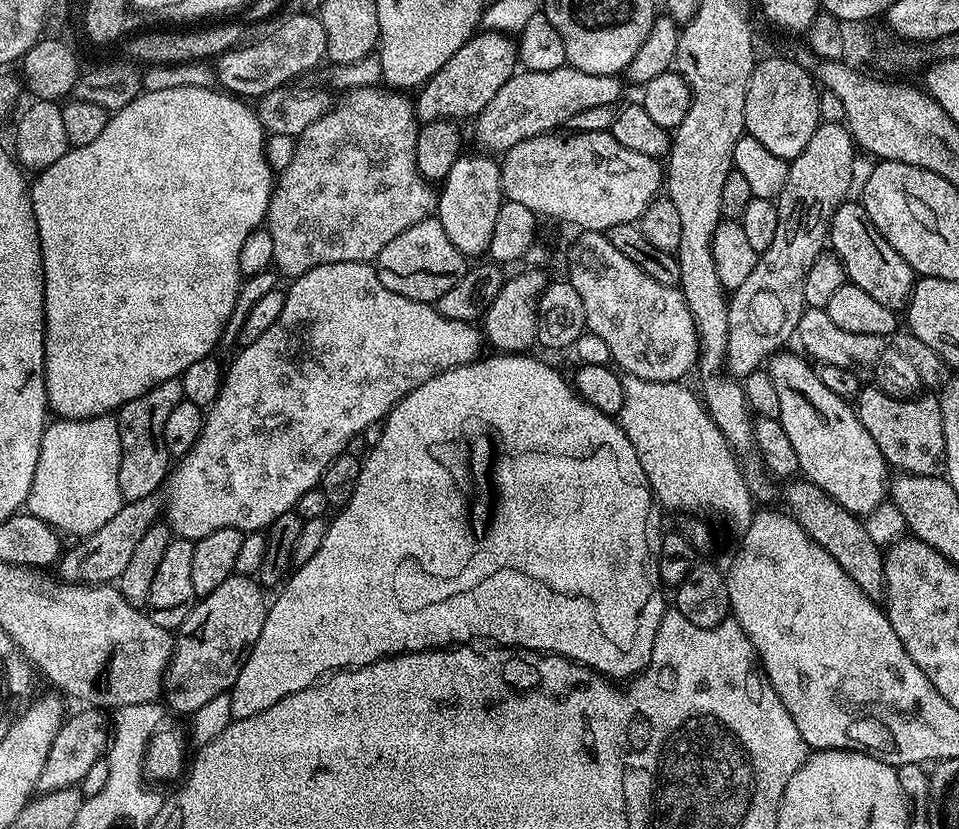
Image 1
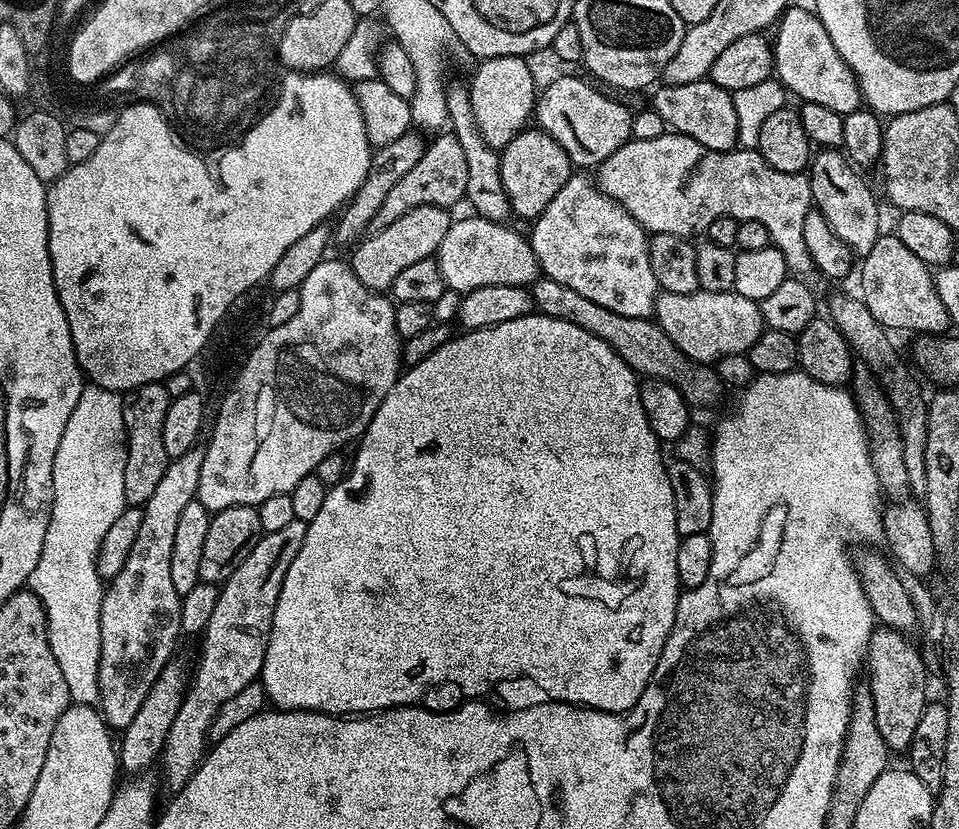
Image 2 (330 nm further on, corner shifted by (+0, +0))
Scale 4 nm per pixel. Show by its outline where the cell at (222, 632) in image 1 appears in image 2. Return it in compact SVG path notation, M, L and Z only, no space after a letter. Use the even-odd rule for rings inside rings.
M169 662L164 667L162 674L150 686L150 694L146 694L146 702L134 714L134 722L122 729L121 738L118 740L118 764L128 774L144 774L152 763L161 759L166 742L166 734L170 734L170 725L174 723L174 717L178 714L178 706L184 701L186 691L186 672L176 665L176 662Z

